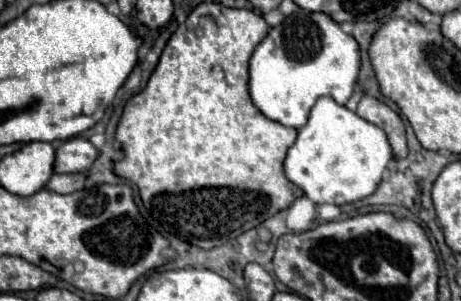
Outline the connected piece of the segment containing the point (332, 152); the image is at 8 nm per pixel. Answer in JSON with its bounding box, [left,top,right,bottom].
[283,97,393,205]

